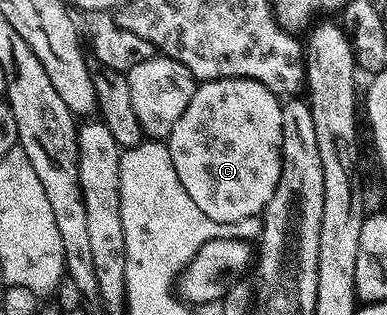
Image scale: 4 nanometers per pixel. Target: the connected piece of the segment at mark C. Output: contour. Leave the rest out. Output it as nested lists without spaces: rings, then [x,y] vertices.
[[[210,80],[202,83],[198,87],[197,93],[191,100],[191,106],[187,108],[186,114],[176,123],[175,130],[169,136],[167,141],[171,150],[171,158],[175,165],[175,172],[179,180],[183,182],[183,188],[187,194],[191,195],[191,200],[195,202],[199,210],[207,215],[213,222],[220,224],[238,224],[247,218],[261,216],[267,210],[271,198],[275,198],[275,190],[279,190],[281,181],[281,171],[283,162],[281,161],[281,151],[283,150],[283,100],[282,97],[276,96],[267,86],[263,86],[254,80]]]

